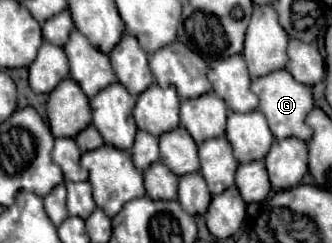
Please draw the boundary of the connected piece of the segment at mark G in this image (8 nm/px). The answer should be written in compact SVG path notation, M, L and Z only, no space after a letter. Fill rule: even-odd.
M281 69L281 71L273 71L271 75L253 79L251 91L259 97L259 111L267 117L269 129L275 135L275 139L287 139L287 137L297 137L303 141L311 139L311 127L305 125L305 117L315 107L311 87L297 83L289 71Z

